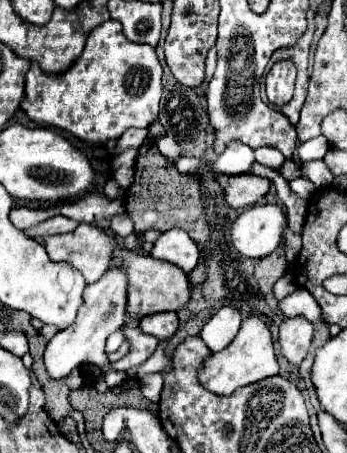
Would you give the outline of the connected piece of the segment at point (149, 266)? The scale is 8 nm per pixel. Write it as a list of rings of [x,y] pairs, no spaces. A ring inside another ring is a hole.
[[[115,249],[113,265],[123,265],[129,275],[129,291],[127,291],[127,315],[131,317],[145,317],[161,311],[181,311],[189,303],[191,295],[191,283],[183,269],[179,269],[173,263],[153,259],[151,255],[137,255],[127,253],[125,249]]]

